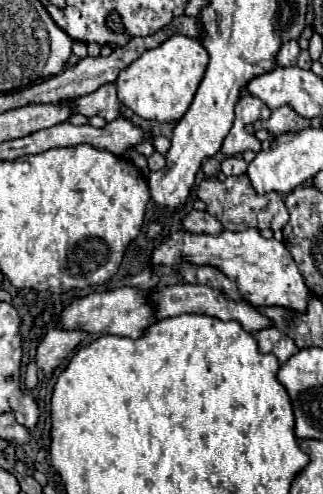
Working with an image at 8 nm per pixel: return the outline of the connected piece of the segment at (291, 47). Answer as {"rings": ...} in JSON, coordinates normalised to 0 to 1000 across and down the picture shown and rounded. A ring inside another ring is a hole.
{"rings":[[[892,83],[867,95],[861,111],[854,111],[854,128],[861,136],[910,136],[916,132],[916,119],[923,119],[923,107],[929,107],[929,95],[916,83]]]}

